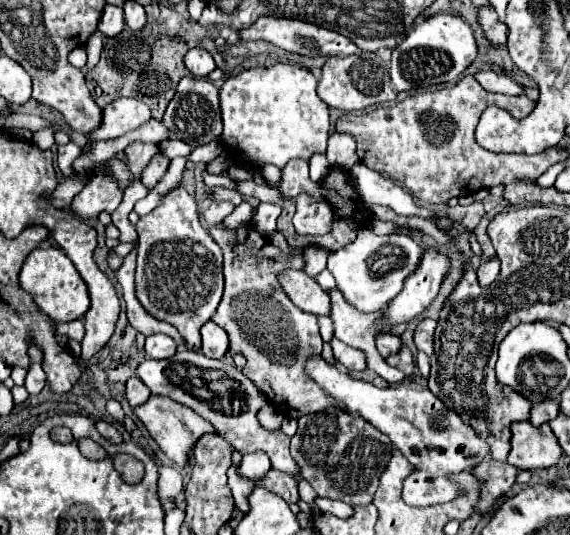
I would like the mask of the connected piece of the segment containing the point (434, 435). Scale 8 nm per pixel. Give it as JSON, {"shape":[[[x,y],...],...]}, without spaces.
{"shape":[[[310,357],[308,365],[306,365],[306,373],[314,381],[318,381],[318,385],[322,385],[328,395],[342,401],[350,415],[358,415],[358,417],[366,419],[368,423],[372,423],[378,431],[382,431],[384,435],[390,437],[394,447],[398,447],[402,451],[402,455],[412,465],[412,473],[404,479],[404,489],[402,489],[402,499],[408,505],[428,507],[428,505],[446,503],[446,501],[452,501],[456,497],[462,497],[464,489],[458,487],[448,477],[456,475],[456,473],[462,473],[466,469],[472,469],[474,465],[480,465],[490,453],[490,445],[476,433],[476,429],[470,423],[464,423],[464,419],[456,411],[448,409],[428,387],[424,387],[420,383],[402,381],[398,385],[390,385],[390,387],[384,387],[384,389],[374,387],[372,383],[366,383],[362,379],[352,379],[346,371],[340,371],[338,367],[328,365],[322,357]]]}

